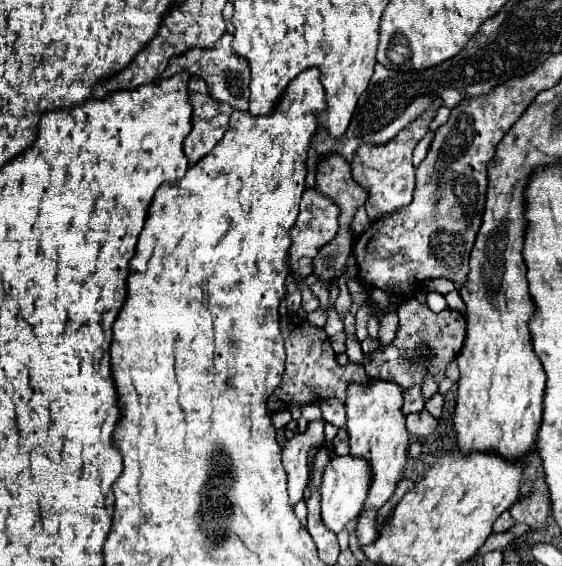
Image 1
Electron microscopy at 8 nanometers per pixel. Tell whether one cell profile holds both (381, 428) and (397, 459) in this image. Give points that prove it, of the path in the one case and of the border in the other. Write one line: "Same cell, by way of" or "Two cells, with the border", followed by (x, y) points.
Same cell, by way of (394, 462)

